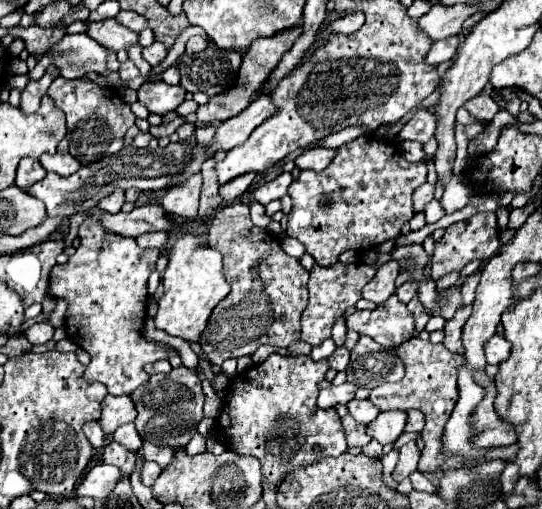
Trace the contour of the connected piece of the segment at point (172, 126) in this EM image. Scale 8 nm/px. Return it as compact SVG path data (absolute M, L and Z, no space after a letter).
M177 116L175 120L169 123L162 123L158 126L150 126L149 132L157 139L162 137L169 137L184 123L186 123L186 118Z

